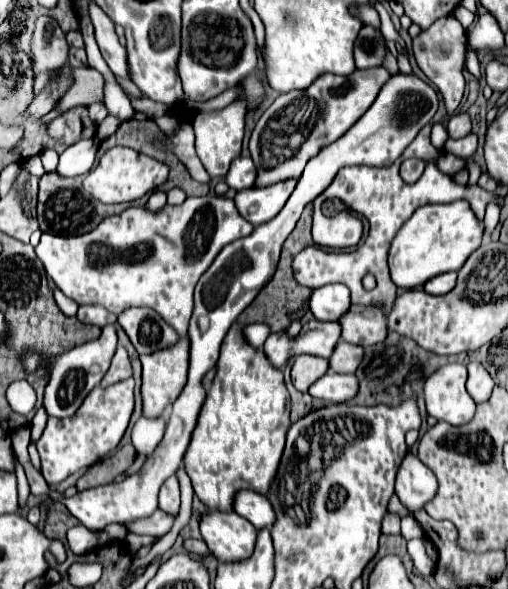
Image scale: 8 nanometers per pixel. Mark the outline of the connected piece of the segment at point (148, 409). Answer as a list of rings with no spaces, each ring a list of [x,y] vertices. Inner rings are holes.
[[[180,339],[178,345],[168,351],[156,351],[154,355],[140,355],[142,361],[142,413],[148,419],[162,415],[168,403],[174,403],[186,385],[188,373],[188,339]]]

